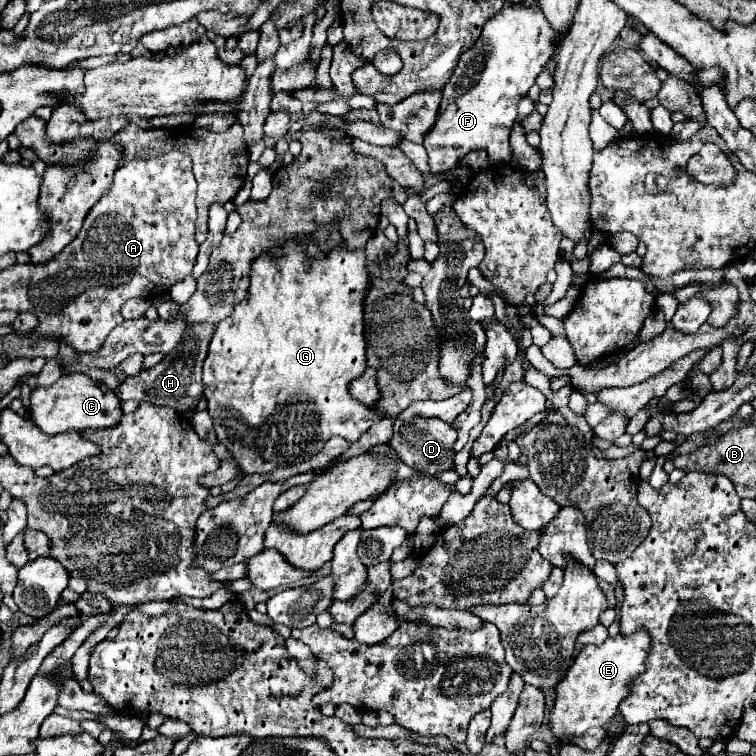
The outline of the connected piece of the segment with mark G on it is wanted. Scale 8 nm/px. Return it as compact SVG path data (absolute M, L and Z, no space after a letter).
M330 223L330 227L318 227L318 231L312 231L310 237L318 244L319 248L326 252L322 259L306 259L303 248L298 241L286 241L284 249L288 250L282 257L274 257L274 255L260 255L254 263L252 263L252 271L250 271L250 287L248 287L248 295L246 299L242 299L230 317L226 317L224 321L220 321L216 325L214 337L210 341L210 351L208 357L204 361L204 397L208 401L208 411L210 417L214 419L214 425L226 425L226 419L238 419L236 411L244 409L248 405L248 397L256 395L256 393L268 393L268 395L276 395L278 399L290 399L290 397L302 397L306 395L306 399L312 403L312 407L316 409L316 413L320 413L320 425L322 427L336 427L336 435L344 435L348 441L358 441L362 437L362 433L366 433L366 429L370 429L372 423L380 421L381 415L370 409L368 405L362 405L358 401L354 401L348 393L348 385L358 379L364 371L366 371L366 341L364 341L364 297L366 291L370 289L370 277L368 277L368 267L366 267L366 253L364 249L358 251L346 251L346 247L342 247L342 235L338 235L338 223Z

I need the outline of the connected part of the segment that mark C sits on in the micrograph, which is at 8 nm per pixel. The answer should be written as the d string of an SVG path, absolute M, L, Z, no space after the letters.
M82 373L62 375L52 387L36 387L30 397L30 419L38 423L44 433L56 435L62 431L84 431L84 429L106 429L118 425L122 419L122 401L104 383L90 379Z

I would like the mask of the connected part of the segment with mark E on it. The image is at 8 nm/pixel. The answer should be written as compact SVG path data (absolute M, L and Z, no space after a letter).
M636 629L632 635L616 635L608 637L602 645L598 647L584 647L578 657L574 659L572 667L568 669L564 681L558 683L556 687L556 705L550 711L550 729L558 739L564 739L566 735L584 735L592 727L604 727L616 713L624 697L630 695L632 681L636 675L646 671L646 655L650 649L650 633L646 629Z

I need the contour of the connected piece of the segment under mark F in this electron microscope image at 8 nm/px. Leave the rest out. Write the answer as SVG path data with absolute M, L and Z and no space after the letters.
M512 3L484 23L478 43L464 51L442 89L444 97L436 125L424 139L432 173L454 169L474 149L486 149L492 165L510 163L510 131L518 119L518 101L534 85L558 43L560 33L550 27L538 5Z

